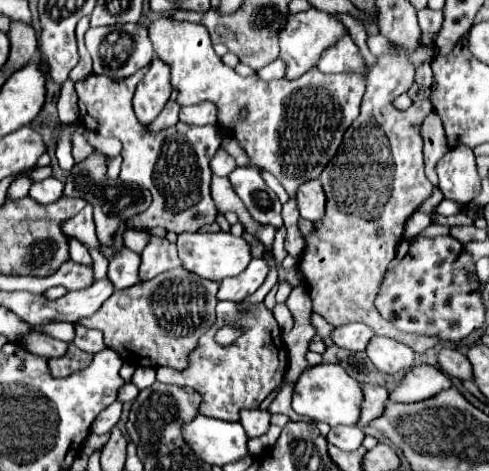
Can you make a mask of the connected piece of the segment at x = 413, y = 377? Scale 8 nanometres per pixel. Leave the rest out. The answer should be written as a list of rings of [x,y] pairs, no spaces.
[[[414,365],[404,373],[402,381],[390,391],[388,401],[392,403],[418,403],[436,397],[440,391],[452,387],[450,377],[436,365]]]

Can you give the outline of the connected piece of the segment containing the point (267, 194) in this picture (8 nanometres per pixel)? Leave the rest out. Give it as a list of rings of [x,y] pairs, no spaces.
[[[238,167],[228,177],[236,195],[244,201],[248,213],[258,223],[274,225],[276,229],[282,227],[280,217],[280,201],[274,195],[274,191],[264,183],[260,171],[256,167]]]

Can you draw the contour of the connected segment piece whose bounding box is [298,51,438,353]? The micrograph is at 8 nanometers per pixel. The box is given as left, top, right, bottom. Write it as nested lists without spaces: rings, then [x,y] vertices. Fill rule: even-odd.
[[[388,51],[384,55],[378,55],[376,65],[368,69],[366,77],[366,93],[362,99],[362,111],[358,119],[348,127],[344,141],[334,155],[334,159],[324,167],[320,175],[322,189],[326,193],[326,213],[322,219],[314,221],[312,233],[304,235],[304,251],[298,261],[298,271],[304,277],[306,289],[310,289],[312,297],[312,311],[322,315],[330,325],[344,325],[344,323],[366,323],[376,335],[386,335],[396,341],[402,341],[404,345],[412,347],[416,353],[424,353],[426,349],[432,349],[438,339],[430,337],[418,337],[398,331],[392,323],[386,323],[378,311],[374,309],[374,295],[378,293],[382,275],[390,261],[394,259],[396,245],[402,239],[404,221],[432,195],[434,185],[424,175],[424,161],[422,161],[422,133],[420,127],[424,119],[430,115],[432,105],[430,101],[416,101],[406,111],[400,111],[392,105],[392,101],[410,89],[414,83],[414,65],[408,57],[396,55],[394,51]]]

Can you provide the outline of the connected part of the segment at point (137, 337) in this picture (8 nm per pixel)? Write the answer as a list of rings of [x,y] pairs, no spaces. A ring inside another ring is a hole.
[[[176,267],[150,281],[136,283],[128,289],[116,289],[94,315],[80,319],[80,325],[100,329],[104,333],[106,347],[114,349],[124,363],[134,367],[168,365],[182,369],[186,367],[186,357],[194,349],[198,337],[208,331],[216,319],[216,291],[218,283]],[[154,291],[158,291],[156,317]]]

